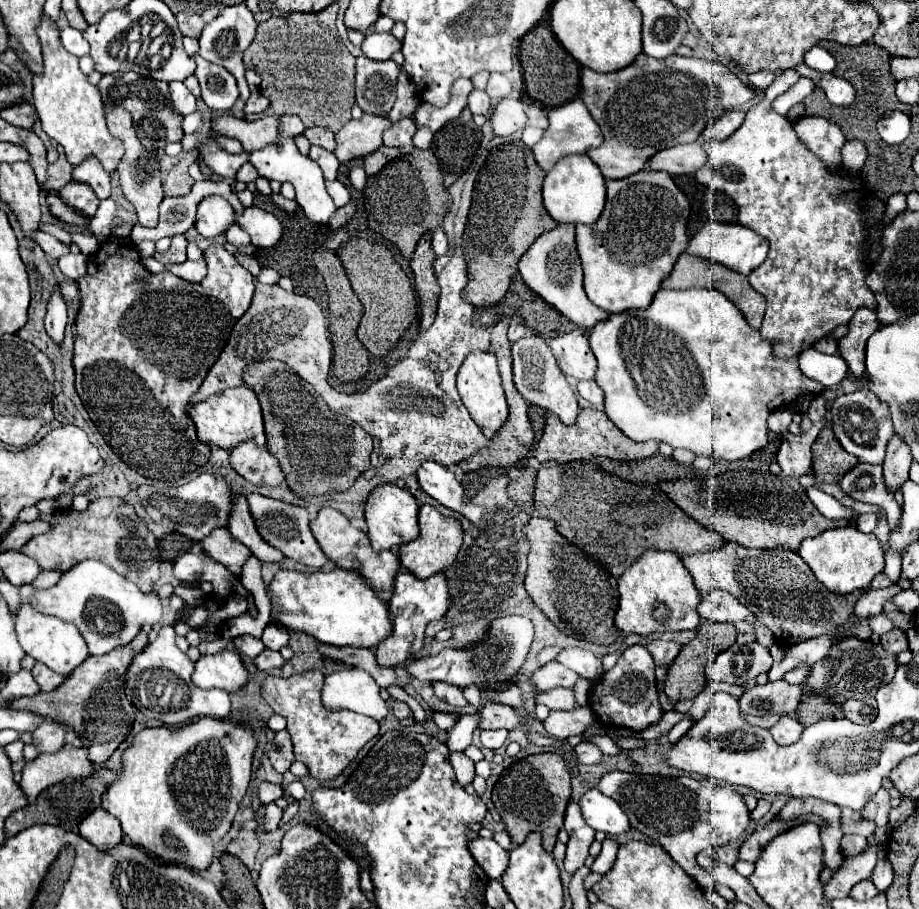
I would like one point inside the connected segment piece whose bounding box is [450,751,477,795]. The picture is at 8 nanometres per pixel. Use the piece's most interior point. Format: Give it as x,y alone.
464,768

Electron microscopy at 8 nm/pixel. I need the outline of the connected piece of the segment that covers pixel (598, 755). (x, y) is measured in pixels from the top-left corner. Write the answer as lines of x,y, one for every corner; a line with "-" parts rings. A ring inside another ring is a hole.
580,743
578,747
574,747
578,761
586,763
586,765
596,765
602,759
602,751
594,745
594,743

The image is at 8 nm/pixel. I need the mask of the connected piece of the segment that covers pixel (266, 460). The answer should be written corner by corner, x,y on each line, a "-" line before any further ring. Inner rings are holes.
254,441
236,445
230,453
230,465
246,481
254,485
276,487
284,481
284,473
274,455
266,447
258,447

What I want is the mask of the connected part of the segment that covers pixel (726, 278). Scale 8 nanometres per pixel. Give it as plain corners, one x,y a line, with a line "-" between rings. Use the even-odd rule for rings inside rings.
682,253
680,259
676,261
676,265
674,265
672,275
668,279
664,279
662,287
664,289
692,289
692,287
720,289
720,293
724,293
742,311
742,315
746,317
746,321
752,329
760,329
760,325
762,325
762,317
764,317
764,311
766,311
766,299
752,289
752,285
748,283
748,279
744,275
734,273
720,263
712,263
708,259
700,259
700,257
692,257
688,253

